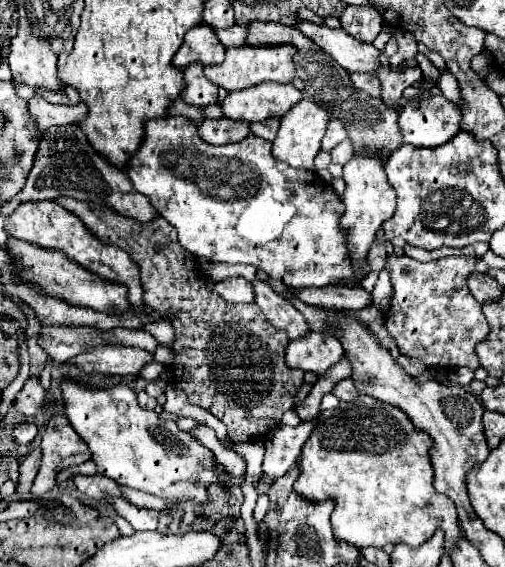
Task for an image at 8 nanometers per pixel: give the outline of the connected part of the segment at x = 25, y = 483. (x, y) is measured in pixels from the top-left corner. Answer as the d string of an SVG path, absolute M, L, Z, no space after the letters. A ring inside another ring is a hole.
M35 447L35 449L27 455L27 459L21 463L21 467L19 467L19 483L17 483L17 493L21 495L21 499L25 499L25 497L27 497L29 489L31 489L31 485L33 485L33 479L35 479L37 471L39 471L41 457L43 457L41 447Z

